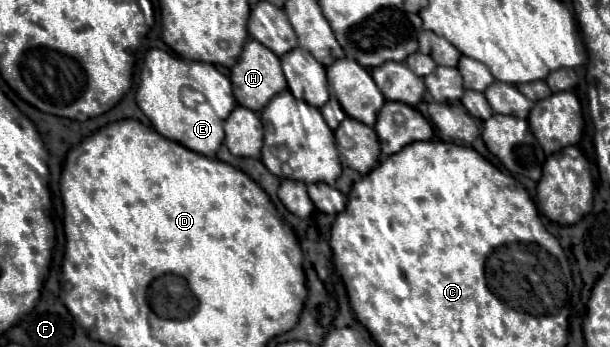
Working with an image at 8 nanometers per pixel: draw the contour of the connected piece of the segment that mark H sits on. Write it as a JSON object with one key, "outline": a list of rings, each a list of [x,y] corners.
{"outline":[[[249,40],[245,44],[239,62],[231,68],[231,84],[233,84],[233,94],[235,94],[237,104],[247,106],[253,112],[261,112],[273,96],[277,96],[279,92],[287,88],[287,80],[283,78],[279,58],[257,40]]]}

